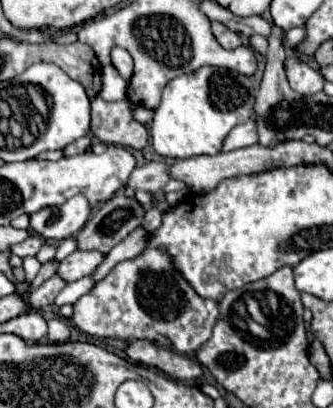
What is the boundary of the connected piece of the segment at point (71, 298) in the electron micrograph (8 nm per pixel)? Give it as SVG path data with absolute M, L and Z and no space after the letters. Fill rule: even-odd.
M87 275L87 277L83 277L83 279L77 279L75 283L67 283L65 287L63 287L63 291L55 297L55 305L65 305L65 303L75 303L79 297L83 297L83 295L87 295L87 291L91 291L93 287L95 287L97 283L93 281L93 277L91 275Z

